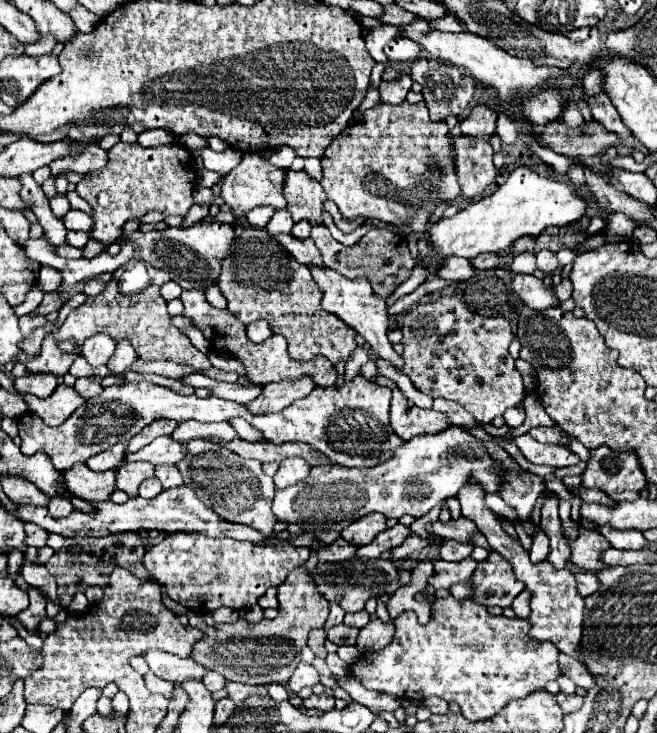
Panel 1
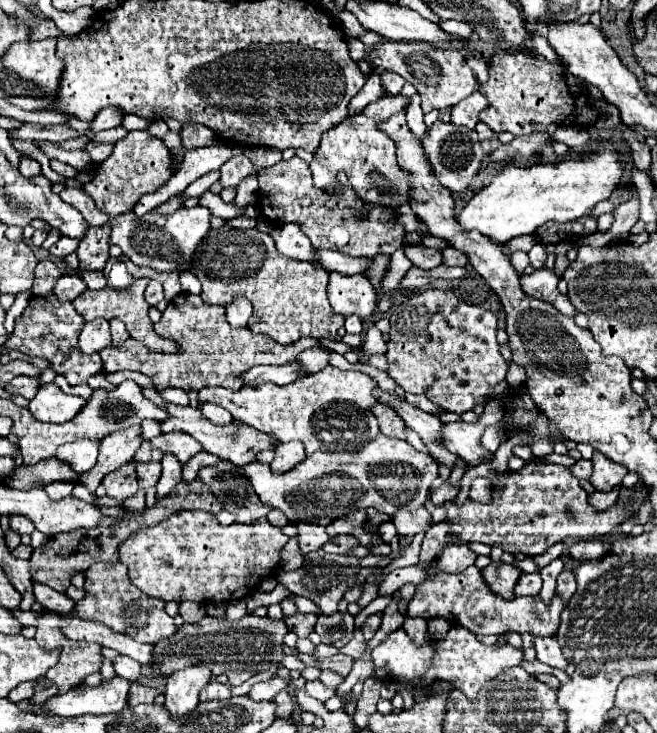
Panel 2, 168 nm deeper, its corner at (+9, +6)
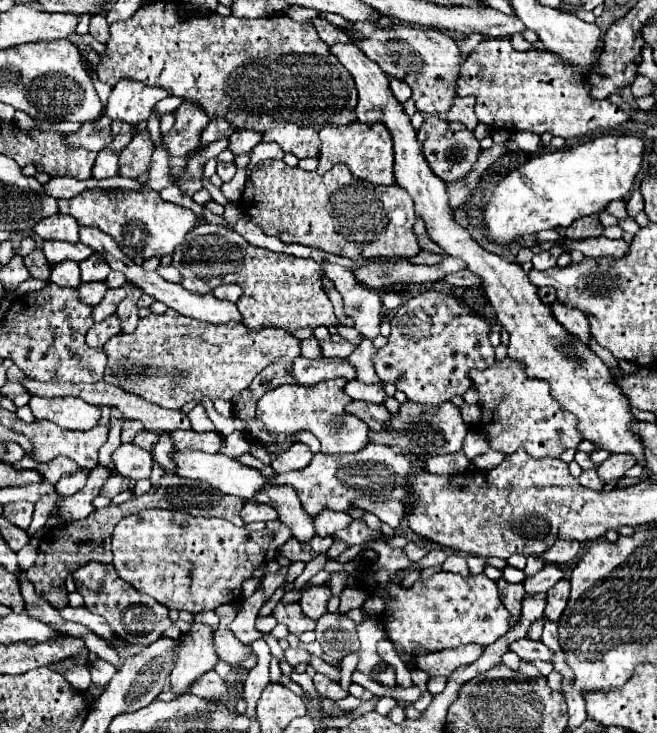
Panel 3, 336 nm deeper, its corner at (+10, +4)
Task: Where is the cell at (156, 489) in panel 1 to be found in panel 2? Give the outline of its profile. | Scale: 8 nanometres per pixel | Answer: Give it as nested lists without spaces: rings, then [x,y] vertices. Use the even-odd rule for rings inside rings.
[[[134,461],[136,463],[136,473],[138,473],[138,485],[142,489],[148,489],[148,487],[154,487],[160,479],[160,471],[162,471],[162,465],[160,461],[148,461],[148,463],[140,463],[140,461]]]

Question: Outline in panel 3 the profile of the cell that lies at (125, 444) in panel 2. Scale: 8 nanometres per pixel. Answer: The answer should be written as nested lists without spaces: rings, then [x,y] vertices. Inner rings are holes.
[[[103,465],[93,467],[93,471],[89,471],[89,479],[87,479],[85,487],[81,491],[77,491],[75,495],[65,497],[57,505],[57,509],[61,511],[61,515],[67,523],[77,521],[77,519],[85,519],[87,515],[91,515],[95,511],[95,507],[91,503],[99,495],[99,489],[101,489],[101,485],[105,483],[105,479],[109,475],[111,475],[109,467],[103,467]]]

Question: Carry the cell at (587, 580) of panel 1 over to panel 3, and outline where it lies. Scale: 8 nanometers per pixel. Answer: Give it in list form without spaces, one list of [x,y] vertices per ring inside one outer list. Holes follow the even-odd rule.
[[[561,579],[557,581],[549,591],[547,591],[547,607],[545,607],[545,615],[553,621],[559,621],[565,605],[569,599],[569,581]]]

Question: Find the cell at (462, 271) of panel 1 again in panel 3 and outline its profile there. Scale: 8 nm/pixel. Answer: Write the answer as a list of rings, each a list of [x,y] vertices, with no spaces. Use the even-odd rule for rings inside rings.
[[[261,161],[259,169],[249,173],[241,209],[247,213],[267,235],[275,235],[285,243],[301,243],[307,247],[321,249],[325,253],[335,253],[341,257],[349,257],[353,261],[359,259],[413,259],[421,253],[415,233],[415,209],[413,199],[401,187],[373,187],[371,183],[363,183],[353,177],[345,165],[335,165],[329,173],[317,175],[315,171],[303,171],[301,167],[289,167],[283,161]]]

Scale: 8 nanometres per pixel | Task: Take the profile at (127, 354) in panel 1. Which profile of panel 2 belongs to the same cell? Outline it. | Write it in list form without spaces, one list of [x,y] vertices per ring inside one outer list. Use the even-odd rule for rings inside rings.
[[[118,319],[110,321],[110,329],[112,329],[112,343],[114,345],[118,345],[118,343],[122,343],[122,341],[126,341],[130,337],[128,331],[126,331],[126,325],[122,321],[118,321]]]

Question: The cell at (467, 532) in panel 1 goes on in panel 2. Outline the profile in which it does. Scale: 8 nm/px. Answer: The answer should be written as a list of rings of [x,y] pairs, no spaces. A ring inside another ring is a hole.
[[[420,507],[416,511],[398,511],[390,517],[390,521],[396,527],[398,535],[416,535],[430,527],[430,513],[426,507]]]

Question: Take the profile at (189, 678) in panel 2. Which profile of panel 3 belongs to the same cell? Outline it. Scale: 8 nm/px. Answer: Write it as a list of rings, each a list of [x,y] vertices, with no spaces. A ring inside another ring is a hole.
[[[193,623],[193,629],[185,635],[179,647],[179,657],[171,671],[171,691],[175,693],[175,697],[185,695],[195,679],[199,679],[217,665],[219,657],[213,649],[211,633],[211,625]]]

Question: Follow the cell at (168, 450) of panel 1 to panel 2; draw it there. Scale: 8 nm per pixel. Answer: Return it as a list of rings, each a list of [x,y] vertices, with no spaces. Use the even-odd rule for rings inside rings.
[[[172,431],[172,433],[166,433],[166,435],[158,435],[150,443],[154,443],[156,449],[160,449],[164,453],[174,453],[180,463],[186,463],[196,453],[204,451],[202,445],[198,445],[198,441],[194,437],[190,437],[188,433],[182,433],[182,431]]]

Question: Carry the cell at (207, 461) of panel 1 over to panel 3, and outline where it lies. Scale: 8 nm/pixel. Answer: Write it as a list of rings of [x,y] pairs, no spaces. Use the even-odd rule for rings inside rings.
[[[247,501],[241,509],[241,519],[245,523],[251,523],[251,521],[271,521],[271,519],[277,519],[277,511],[269,505],[263,505],[263,503],[255,503],[255,501]]]

